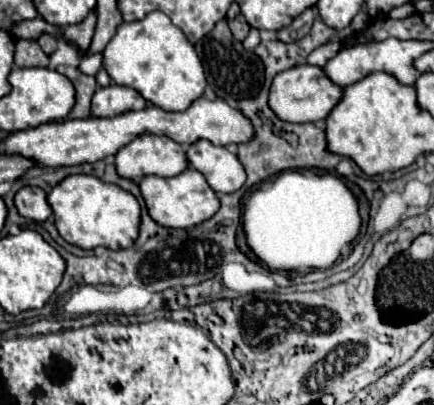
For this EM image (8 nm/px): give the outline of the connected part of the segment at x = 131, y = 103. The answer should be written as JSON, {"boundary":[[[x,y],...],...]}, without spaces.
{"boundary":[[[109,85],[95,91],[91,111],[95,117],[115,117],[133,109],[143,109],[145,105],[147,101],[133,87]]]}

